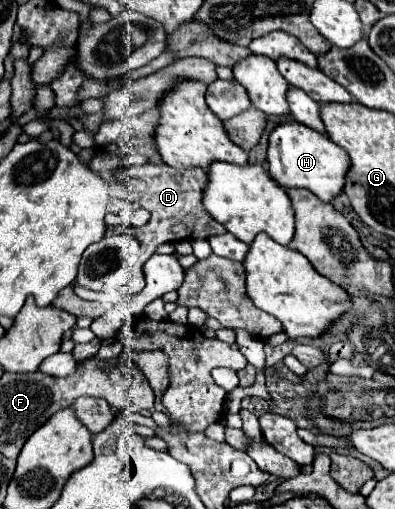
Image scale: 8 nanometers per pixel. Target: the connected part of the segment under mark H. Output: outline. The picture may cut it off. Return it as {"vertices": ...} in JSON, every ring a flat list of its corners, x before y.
{"vertices":[[285,121,275,125,269,135,267,163,271,177,279,185,309,189,321,201,331,201,343,189,345,173,349,169,349,157,339,145,335,145,327,135,317,133,299,121]]}

